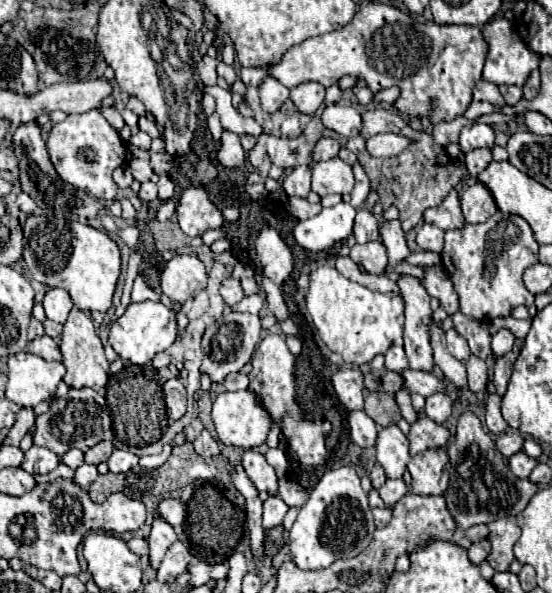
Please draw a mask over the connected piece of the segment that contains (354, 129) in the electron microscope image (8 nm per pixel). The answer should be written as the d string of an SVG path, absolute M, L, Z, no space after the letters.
M331 104L323 110L321 122L325 128L335 130L341 136L357 136L361 130L361 114L353 106L341 106L341 104Z

